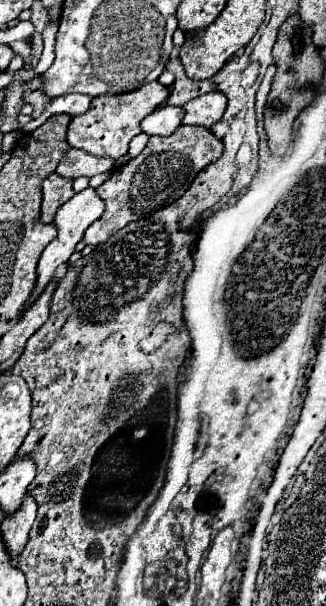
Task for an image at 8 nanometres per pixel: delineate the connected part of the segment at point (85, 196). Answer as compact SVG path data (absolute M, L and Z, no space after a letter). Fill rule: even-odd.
M91 186L85 188L85 190L81 190L81 192L77 192L77 194L73 194L65 204L59 206L57 216L55 216L55 222L53 222L53 224L57 226L59 234L57 234L57 238L55 238L53 242L49 242L49 246L43 250L43 254L41 254L41 258L39 258L39 266L37 266L37 286L35 286L35 292L33 292L33 296L29 298L27 304L31 304L31 302L43 292L43 288L47 286L47 282L51 282L51 278L55 276L57 266L61 266L61 264L65 264L65 262L69 260L69 256L75 252L77 242L83 238L83 232L89 228L91 222L97 220L97 216L99 216L103 210L105 210L105 204L103 204L103 200L97 196L95 188L91 188Z

